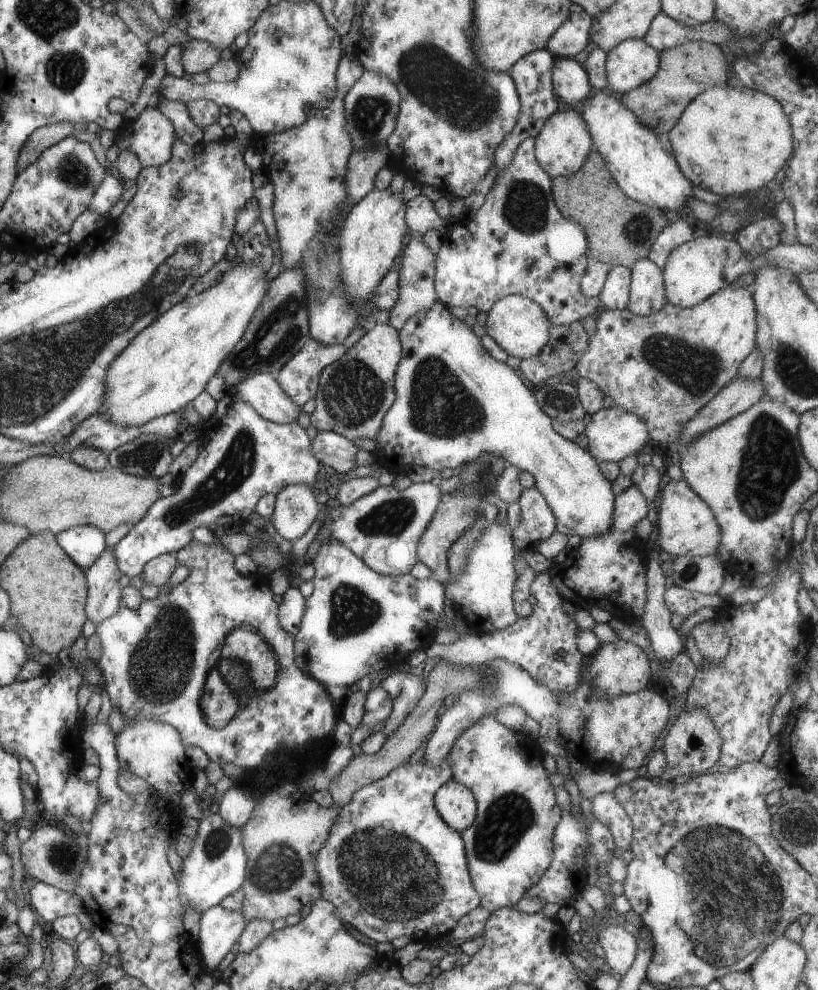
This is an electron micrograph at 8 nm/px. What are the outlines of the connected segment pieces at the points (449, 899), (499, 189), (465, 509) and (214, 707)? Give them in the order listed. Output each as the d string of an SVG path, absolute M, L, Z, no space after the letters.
M424 757L418 760L418 762L412 762L412 764L409 761L405 762L402 766L392 770L390 774L384 776L384 778L371 782L354 792L354 796L350 799L350 804L340 807L340 814L336 816L334 826L330 828L330 834L328 834L326 842L322 844L320 852L316 854L316 874L318 874L320 890L322 890L321 898L328 900L328 902L334 905L338 918L344 924L350 924L352 928L356 928L358 932L362 932L366 938L370 938L374 942L392 942L395 938L402 935L410 937L411 940L424 941L427 944L437 942L456 928L456 924L458 924L458 920L462 916L480 905L480 896L478 896L478 892L472 884L472 878L470 878L468 858L461 833L450 828L442 820L434 806L436 791L450 779L452 779L452 769L446 759L440 762L440 766L430 766L424 760Z
M530 137L520 143L520 146L516 149L514 158L512 158L512 162L510 162L504 170L500 170L500 174L494 179L491 189L486 194L484 204L482 204L472 216L469 214L465 219L459 220L458 233L455 235L443 235L442 245L440 246L439 252L435 255L435 293L437 294L436 300L442 302L446 307L462 306L462 308L470 308L470 306L476 306L480 311L489 312L492 306L494 306L494 303L498 302L501 298L504 298L506 295L518 294L528 297L530 300L534 300L534 302L542 306L547 317L550 318L552 325L569 325L572 324L572 322L584 320L584 318L590 316L590 314L592 314L594 318L598 318L598 316L605 311L605 307L599 297L584 298L584 294L582 294L580 290L581 275L585 273L586 267L590 263L588 256L588 238L583 229L583 225L576 221L565 219L560 209L556 206L551 187L553 179L546 170L540 166L536 158L535 140L536 138Z
M480 454L476 460L462 466L462 472L459 474L460 482L462 482L460 488L454 492L445 492L442 496L442 500L434 512L434 518L430 520L426 532L422 534L417 546L419 561L430 568L431 577L438 580L440 584L446 586L446 582L450 582L451 579L448 564L450 547L464 534L464 531L468 531L470 526L476 522L476 518L480 516L480 510L487 503L487 495L494 492L495 483L507 465L507 459L498 459L492 454Z
M217 666L212 667L205 682L205 689L199 695L202 712L209 725L227 724L240 708L240 700L230 690L230 684L222 678Z

